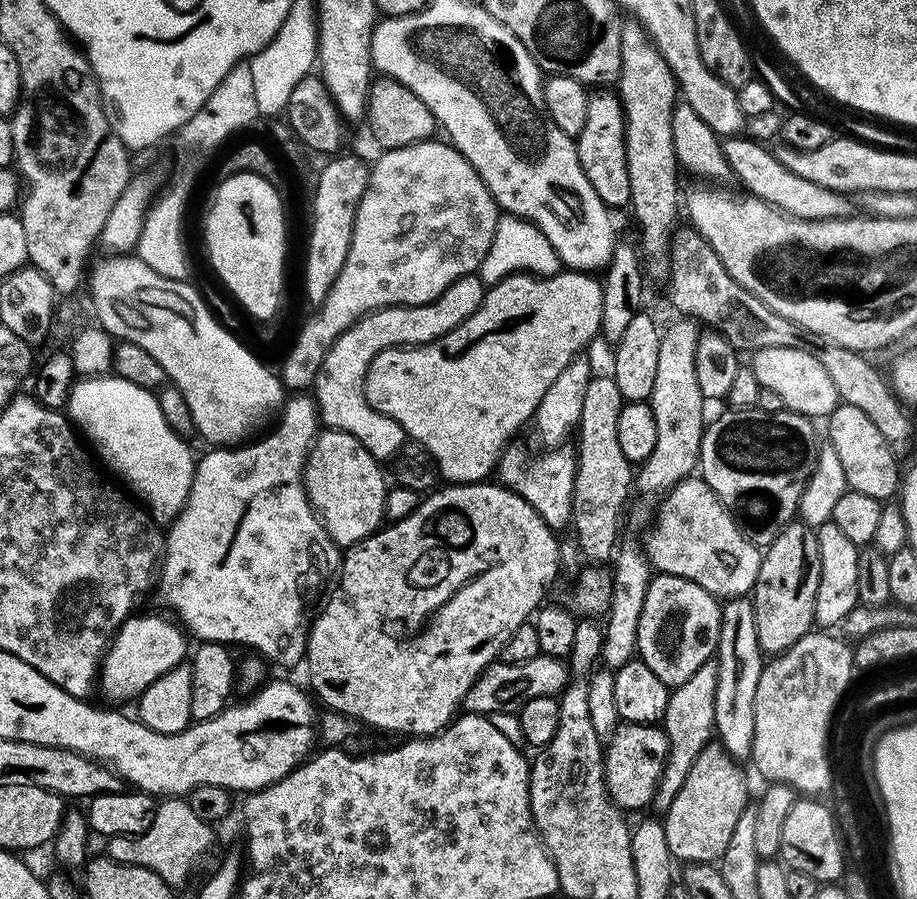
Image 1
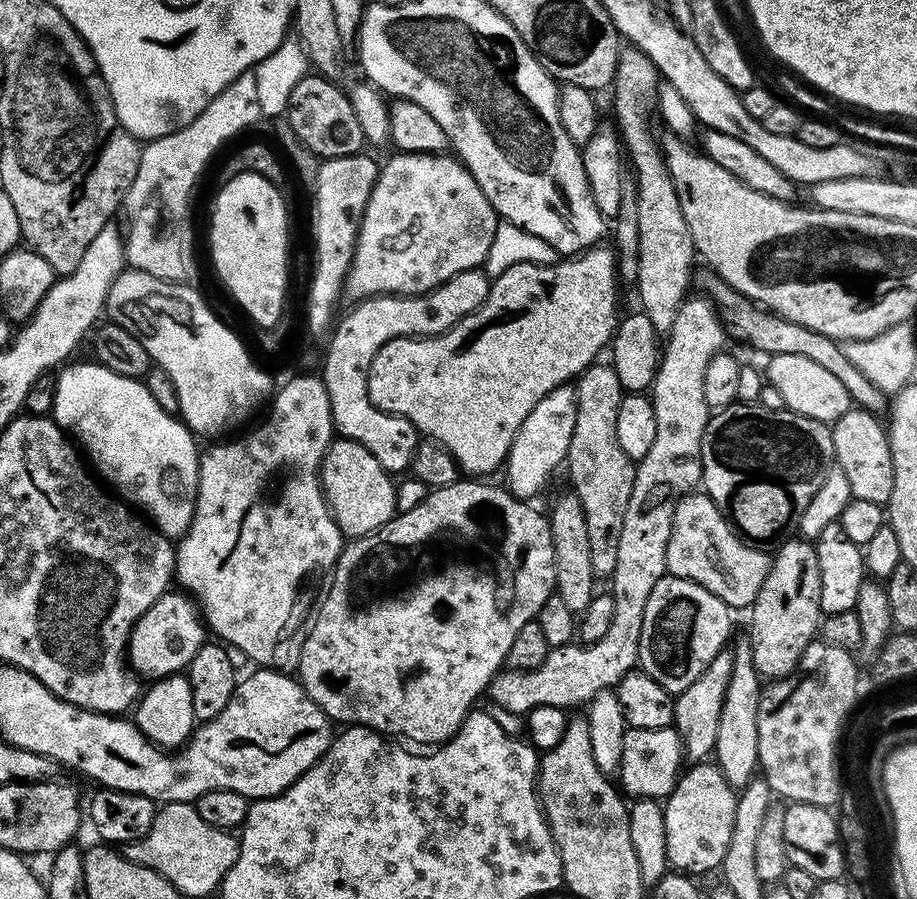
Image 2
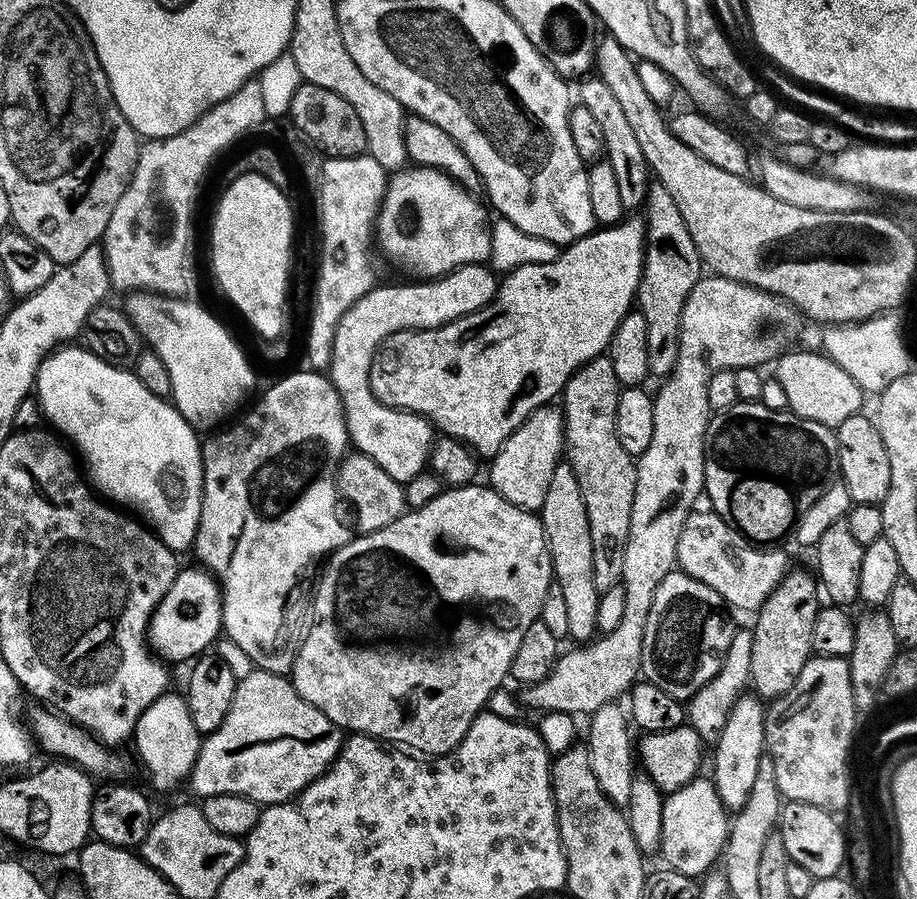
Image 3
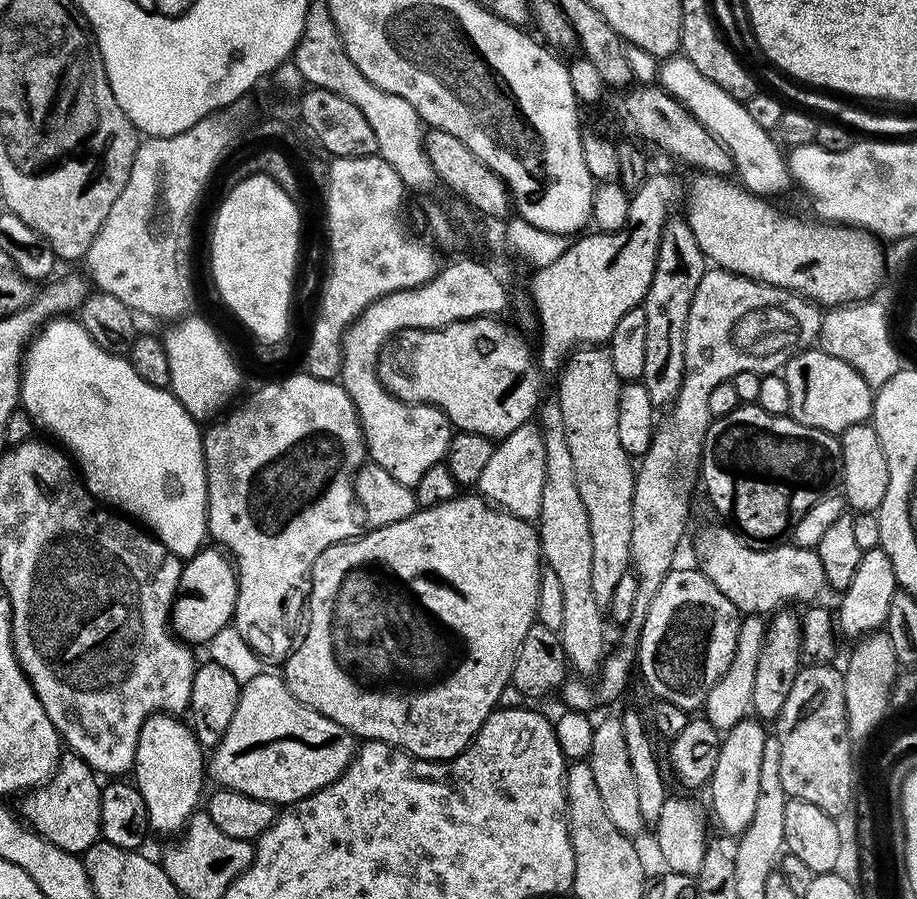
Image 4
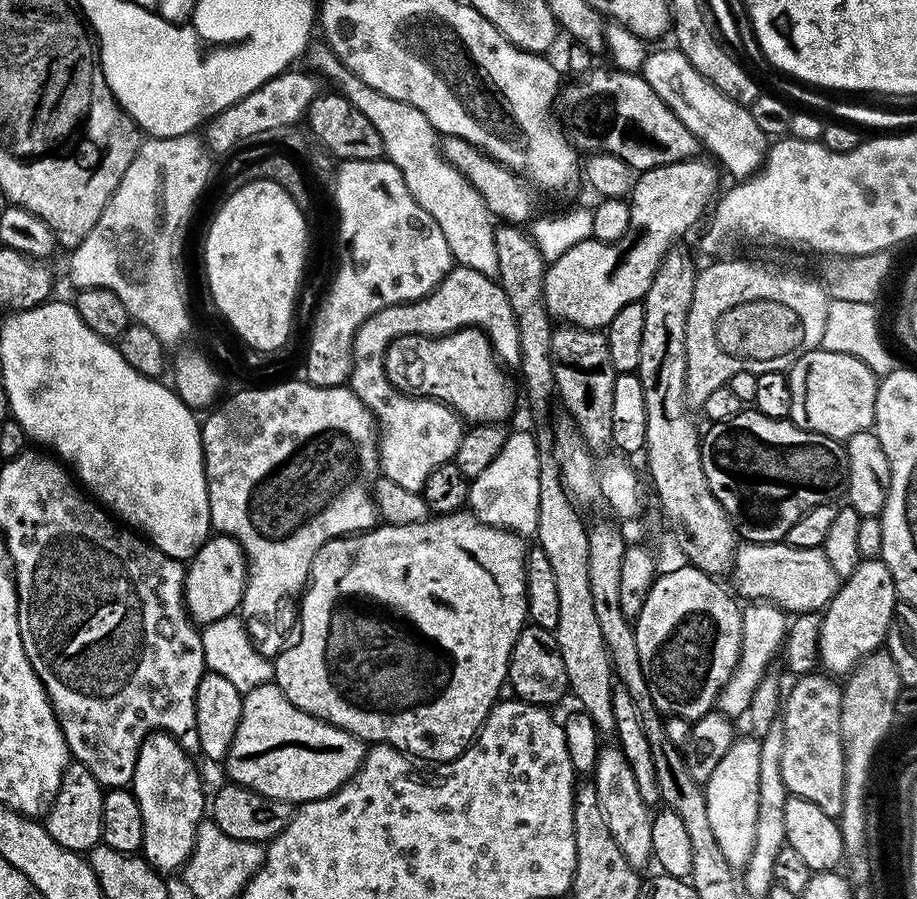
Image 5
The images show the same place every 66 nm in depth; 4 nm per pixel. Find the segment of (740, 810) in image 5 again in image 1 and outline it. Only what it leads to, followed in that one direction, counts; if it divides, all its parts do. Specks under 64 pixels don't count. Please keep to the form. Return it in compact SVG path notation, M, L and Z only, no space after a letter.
M733 596L723 601L720 610L720 641L716 647L718 690L714 694L714 732L725 751L737 762L751 757L754 742L754 694L766 663L755 629L755 608L748 596Z

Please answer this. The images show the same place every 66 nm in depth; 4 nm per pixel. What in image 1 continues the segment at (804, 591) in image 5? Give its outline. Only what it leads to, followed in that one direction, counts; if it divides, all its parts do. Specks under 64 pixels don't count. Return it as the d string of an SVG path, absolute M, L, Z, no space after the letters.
M693 474L678 482L658 507L646 547L648 562L657 573L686 578L717 598L748 596L753 591L759 576L761 549L744 539L728 509L703 478Z

